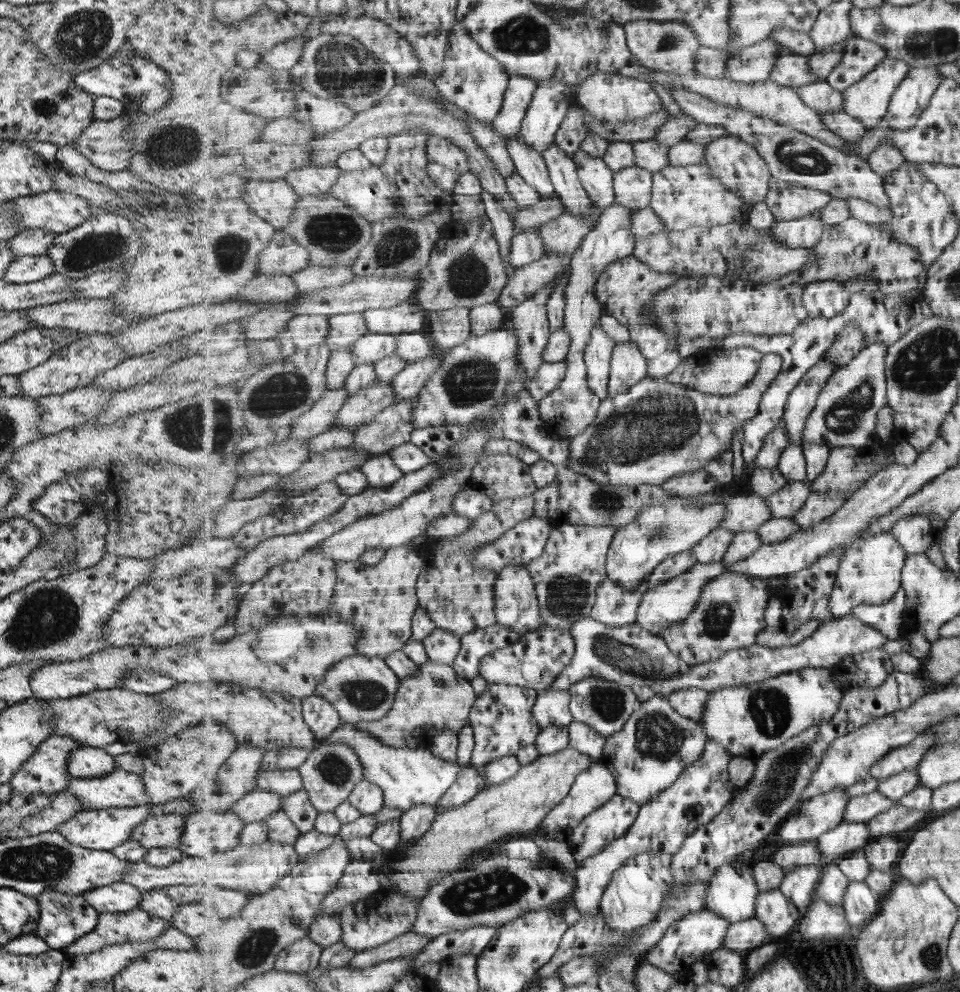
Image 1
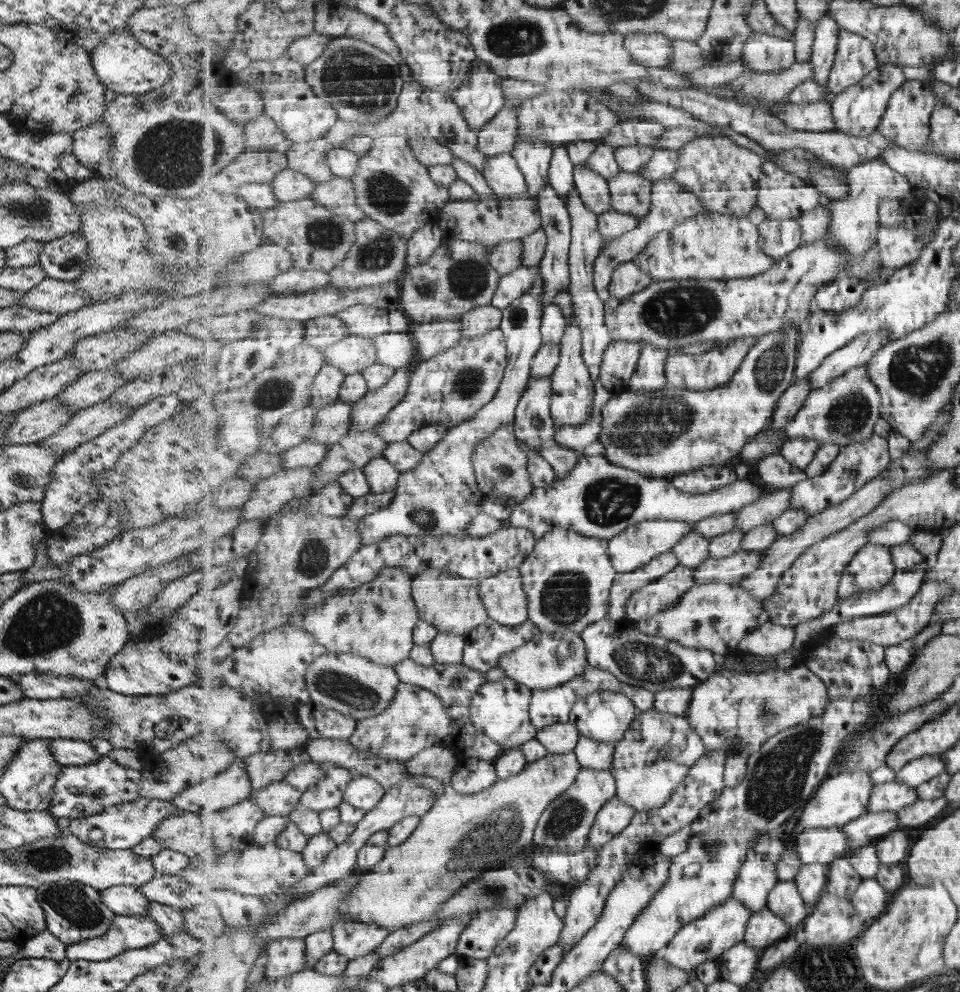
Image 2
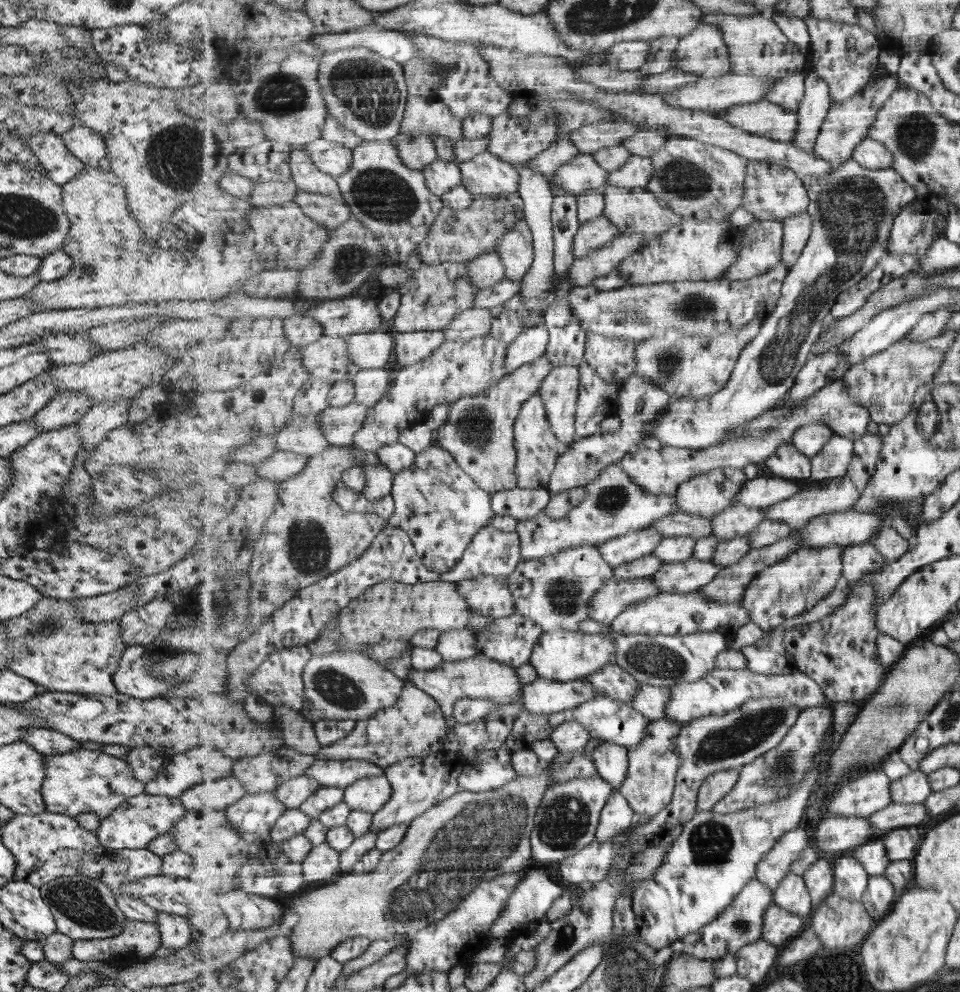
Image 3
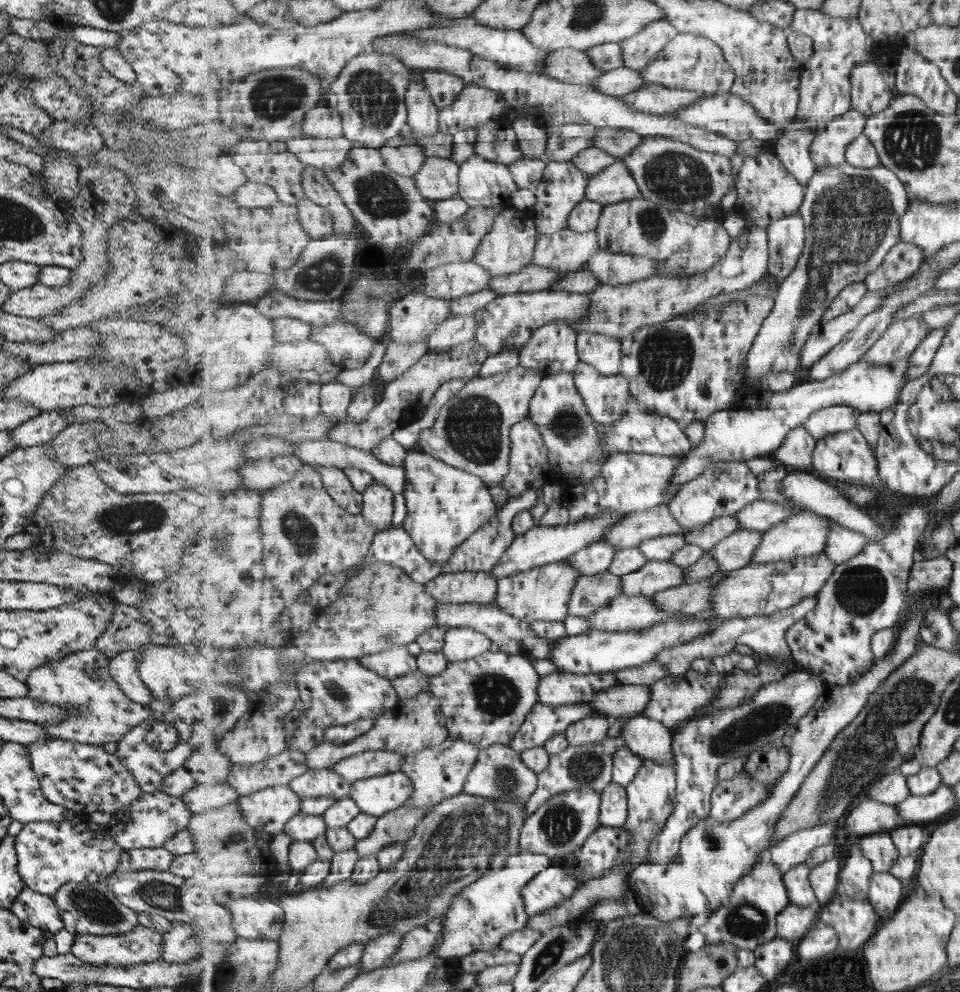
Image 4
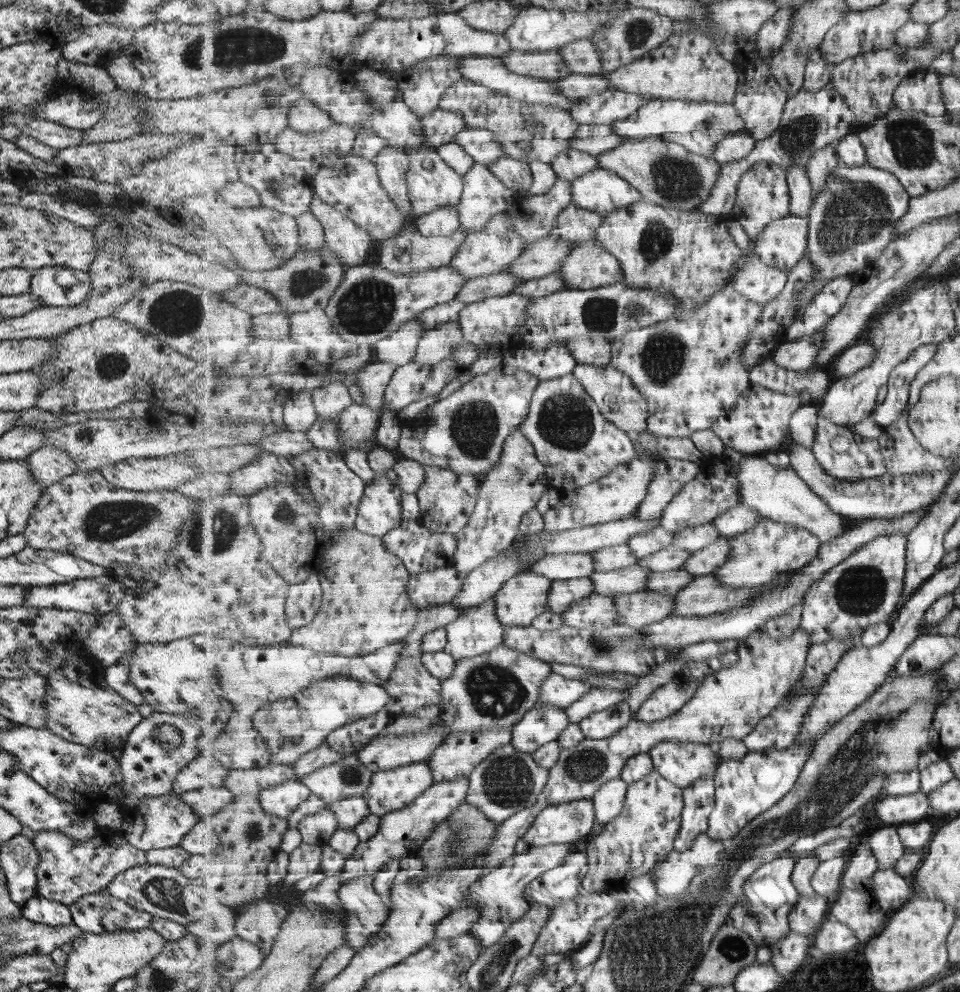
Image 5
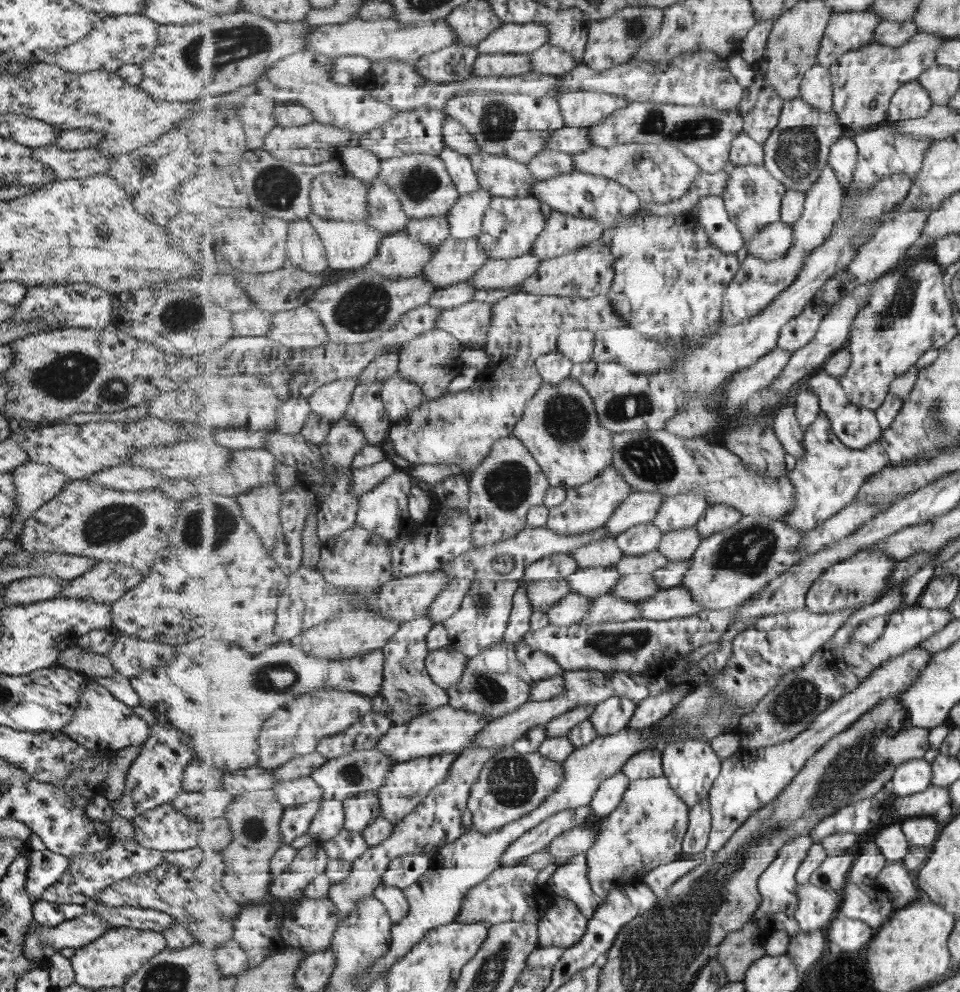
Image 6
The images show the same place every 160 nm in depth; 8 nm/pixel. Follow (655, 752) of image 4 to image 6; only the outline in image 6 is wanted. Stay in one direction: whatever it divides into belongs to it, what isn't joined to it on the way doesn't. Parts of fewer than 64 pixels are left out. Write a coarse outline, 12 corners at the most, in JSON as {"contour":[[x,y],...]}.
{"contour":[[701,739],[669,743],[664,775],[692,807],[707,797],[723,759]]}

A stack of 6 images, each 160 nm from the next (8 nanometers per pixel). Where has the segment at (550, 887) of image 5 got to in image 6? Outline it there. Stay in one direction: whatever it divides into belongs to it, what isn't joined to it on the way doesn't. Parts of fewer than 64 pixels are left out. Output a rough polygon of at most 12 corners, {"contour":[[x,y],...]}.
{"contour":[[586,853],[559,865],[549,880],[590,919],[605,899],[592,889]]}

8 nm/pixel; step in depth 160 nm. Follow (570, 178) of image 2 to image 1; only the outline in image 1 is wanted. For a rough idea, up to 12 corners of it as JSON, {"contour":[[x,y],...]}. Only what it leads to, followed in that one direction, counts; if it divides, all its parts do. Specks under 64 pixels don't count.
{"contour":[[573,104],[556,135],[572,159],[590,136],[581,106]]}

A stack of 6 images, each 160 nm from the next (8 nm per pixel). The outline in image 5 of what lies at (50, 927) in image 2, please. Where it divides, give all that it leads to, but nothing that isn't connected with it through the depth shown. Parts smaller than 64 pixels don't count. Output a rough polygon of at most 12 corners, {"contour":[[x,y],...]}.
{"contour":[[86,894],[67,905],[83,933],[139,930],[150,914],[109,894]]}

